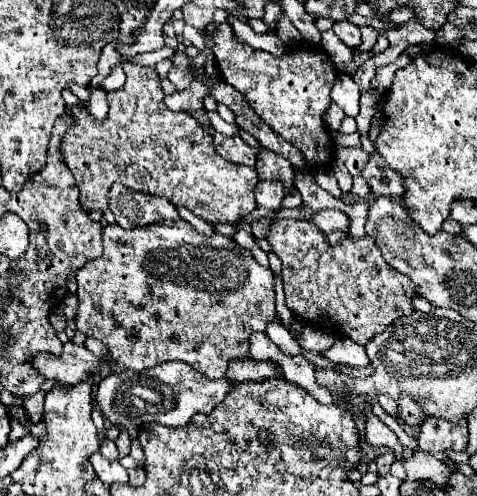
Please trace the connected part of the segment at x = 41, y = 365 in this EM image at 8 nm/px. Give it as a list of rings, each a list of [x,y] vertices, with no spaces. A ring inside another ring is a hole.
[[[72,342],[64,344],[62,354],[38,354],[32,358],[36,372],[44,378],[58,380],[62,384],[82,382],[90,372],[98,374],[98,358],[88,352],[84,346],[76,346]]]

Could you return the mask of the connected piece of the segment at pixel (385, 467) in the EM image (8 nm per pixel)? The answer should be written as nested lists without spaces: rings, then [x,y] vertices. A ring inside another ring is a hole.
[[[386,452],[386,454],[380,454],[376,458],[376,466],[378,466],[378,474],[388,474],[390,472],[390,464],[394,462],[394,452]]]

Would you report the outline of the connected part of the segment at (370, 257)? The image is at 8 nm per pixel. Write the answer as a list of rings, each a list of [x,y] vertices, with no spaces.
[[[276,220],[268,230],[268,242],[272,252],[282,260],[286,306],[302,324],[316,324],[356,344],[366,344],[366,340],[382,332],[396,318],[414,310],[412,298],[416,296],[416,286],[386,264],[368,236],[360,240],[348,236],[332,246],[326,234],[316,230],[314,222]]]

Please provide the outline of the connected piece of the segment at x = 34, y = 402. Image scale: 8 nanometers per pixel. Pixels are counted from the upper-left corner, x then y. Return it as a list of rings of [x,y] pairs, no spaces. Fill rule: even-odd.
[[[46,380],[44,386],[40,386],[40,390],[36,392],[36,396],[24,400],[24,408],[28,410],[28,422],[38,422],[38,420],[40,420],[42,406],[44,406],[44,396],[46,396],[46,392],[48,392],[52,386],[56,386],[56,382]]]

